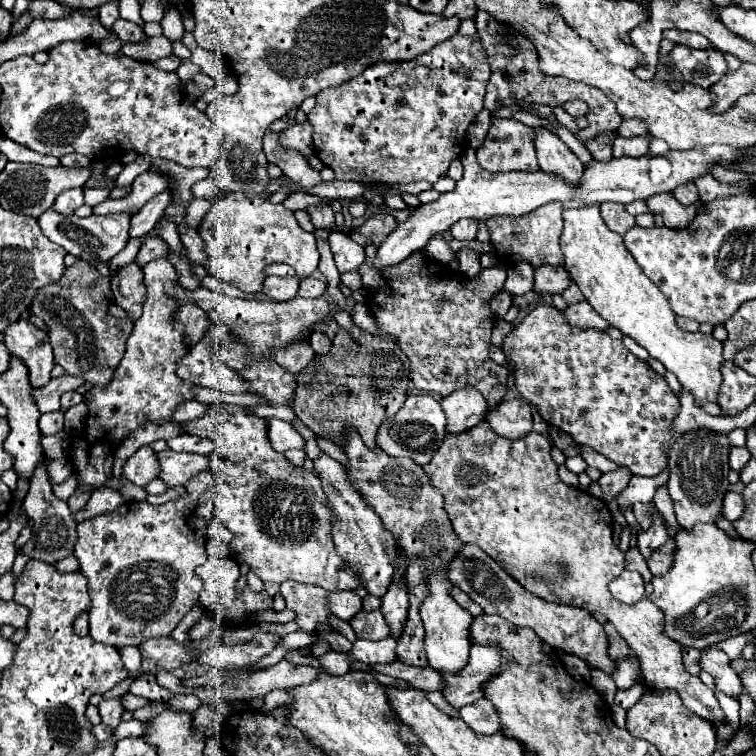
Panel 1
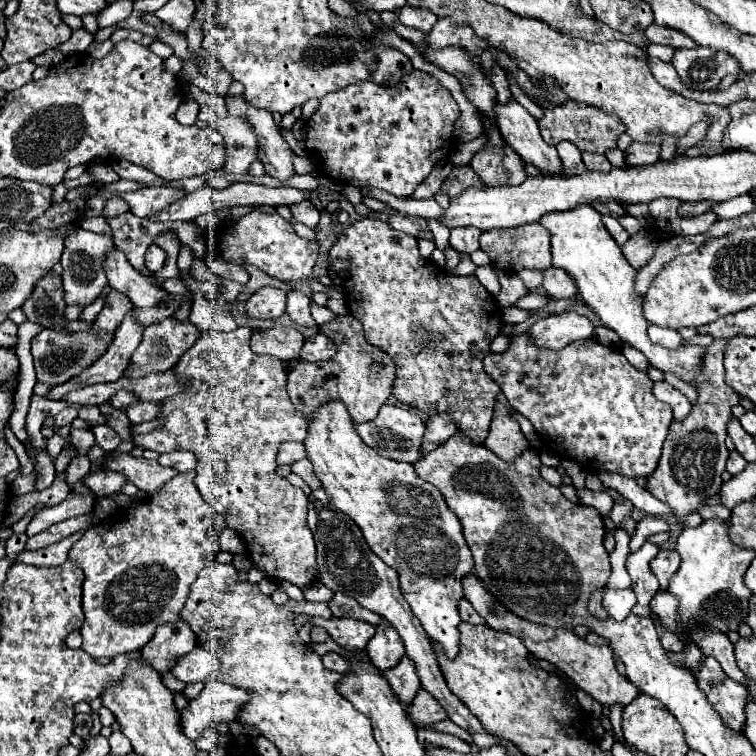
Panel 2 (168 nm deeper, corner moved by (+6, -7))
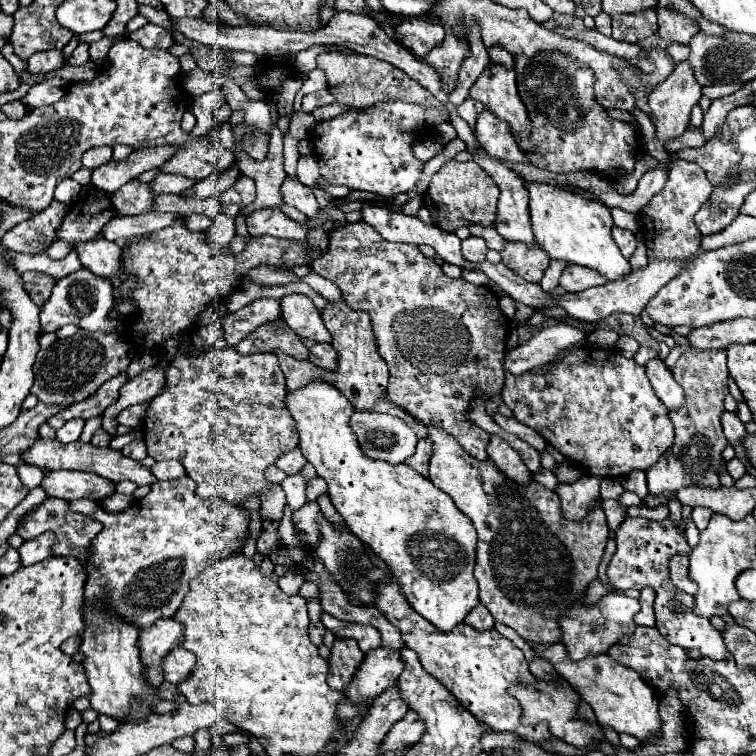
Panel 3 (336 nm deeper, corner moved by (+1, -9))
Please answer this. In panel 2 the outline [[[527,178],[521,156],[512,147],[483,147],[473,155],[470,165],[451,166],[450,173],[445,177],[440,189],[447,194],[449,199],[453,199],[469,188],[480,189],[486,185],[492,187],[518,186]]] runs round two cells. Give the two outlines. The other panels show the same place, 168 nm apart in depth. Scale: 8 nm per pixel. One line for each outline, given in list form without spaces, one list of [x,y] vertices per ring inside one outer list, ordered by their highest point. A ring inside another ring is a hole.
[[[483,147],[476,151],[470,166],[487,186],[518,186],[528,178],[521,156],[512,147]]]
[[[451,166],[450,173],[445,177],[445,181],[443,181],[440,189],[447,194],[449,199],[453,199],[466,189],[480,189],[484,186],[486,186],[485,183],[473,171],[472,166]]]

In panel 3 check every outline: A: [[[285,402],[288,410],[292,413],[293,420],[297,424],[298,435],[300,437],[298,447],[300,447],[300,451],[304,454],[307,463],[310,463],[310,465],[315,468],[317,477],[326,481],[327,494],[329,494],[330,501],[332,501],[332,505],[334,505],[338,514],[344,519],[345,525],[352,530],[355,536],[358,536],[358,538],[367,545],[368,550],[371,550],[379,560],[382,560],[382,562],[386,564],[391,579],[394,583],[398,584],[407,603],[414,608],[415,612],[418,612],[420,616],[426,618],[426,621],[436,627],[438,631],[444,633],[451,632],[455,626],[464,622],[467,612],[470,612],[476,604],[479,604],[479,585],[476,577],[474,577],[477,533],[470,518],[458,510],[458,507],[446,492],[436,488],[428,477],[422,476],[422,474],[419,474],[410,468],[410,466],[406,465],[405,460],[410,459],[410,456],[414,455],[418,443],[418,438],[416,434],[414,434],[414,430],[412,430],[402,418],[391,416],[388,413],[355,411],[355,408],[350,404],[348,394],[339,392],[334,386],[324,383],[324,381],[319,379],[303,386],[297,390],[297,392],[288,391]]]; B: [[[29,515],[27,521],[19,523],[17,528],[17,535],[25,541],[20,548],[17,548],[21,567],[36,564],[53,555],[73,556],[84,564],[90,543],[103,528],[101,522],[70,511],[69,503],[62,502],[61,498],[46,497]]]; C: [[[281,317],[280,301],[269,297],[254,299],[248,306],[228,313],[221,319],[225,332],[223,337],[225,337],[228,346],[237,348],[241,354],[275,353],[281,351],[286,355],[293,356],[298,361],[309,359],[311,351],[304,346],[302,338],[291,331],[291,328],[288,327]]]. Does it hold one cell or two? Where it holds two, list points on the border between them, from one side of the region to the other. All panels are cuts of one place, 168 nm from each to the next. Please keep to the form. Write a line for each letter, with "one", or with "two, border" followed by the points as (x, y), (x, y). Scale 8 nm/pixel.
A: two, border (355, 411), (350, 417), (349, 425), (361, 449), (373, 458), (390, 463), (404, 463)
B: two, border (25, 541), (46, 530), (53, 531), (56, 536), (56, 542), (52, 547), (53, 554)
C: two, border (280, 319), (278, 318), (259, 325), (248, 333), (235, 347)

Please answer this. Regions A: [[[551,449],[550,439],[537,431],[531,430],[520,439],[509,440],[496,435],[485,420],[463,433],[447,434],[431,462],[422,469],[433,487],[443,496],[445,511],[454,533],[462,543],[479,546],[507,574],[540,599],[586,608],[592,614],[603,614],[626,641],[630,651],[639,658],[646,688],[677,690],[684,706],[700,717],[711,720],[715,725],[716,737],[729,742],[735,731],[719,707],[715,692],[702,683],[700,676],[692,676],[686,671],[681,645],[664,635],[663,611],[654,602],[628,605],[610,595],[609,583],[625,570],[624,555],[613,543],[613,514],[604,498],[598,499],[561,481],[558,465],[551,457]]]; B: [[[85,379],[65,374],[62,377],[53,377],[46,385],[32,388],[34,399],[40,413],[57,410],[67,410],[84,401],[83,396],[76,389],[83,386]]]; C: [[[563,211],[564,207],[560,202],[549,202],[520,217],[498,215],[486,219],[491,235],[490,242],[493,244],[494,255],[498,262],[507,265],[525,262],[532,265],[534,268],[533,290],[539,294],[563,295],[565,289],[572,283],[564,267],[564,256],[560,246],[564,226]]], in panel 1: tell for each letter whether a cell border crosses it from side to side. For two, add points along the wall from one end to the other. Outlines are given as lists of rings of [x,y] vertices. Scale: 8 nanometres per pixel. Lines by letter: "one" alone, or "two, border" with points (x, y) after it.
A: one
B: two, border (75, 390), (67, 390), (59, 397), (59, 404), (62, 409)
C: two, border (563, 265), (540, 264), (534, 268)

